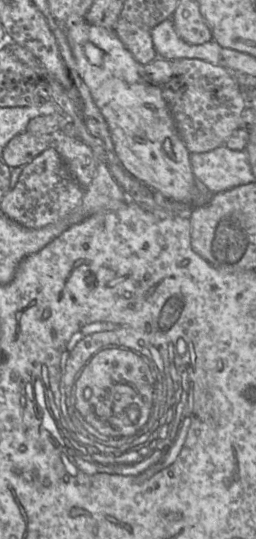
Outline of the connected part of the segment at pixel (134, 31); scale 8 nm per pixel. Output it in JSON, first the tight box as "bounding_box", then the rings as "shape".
{"bounding_box":[114,17,159,66],"shape":[[[121,17],[114,27],[118,38],[142,66],[148,65],[159,58],[153,45],[150,30],[130,23]]]}

